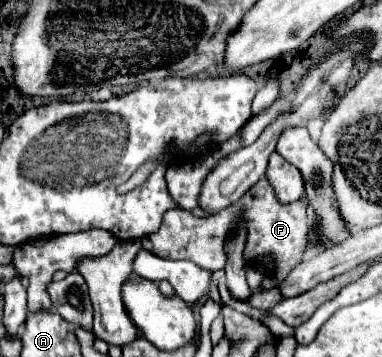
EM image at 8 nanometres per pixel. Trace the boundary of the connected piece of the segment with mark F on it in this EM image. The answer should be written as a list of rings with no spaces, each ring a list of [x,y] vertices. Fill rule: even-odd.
[[[261,178],[249,192],[245,192],[237,202],[233,202],[229,208],[221,210],[217,216],[200,218],[191,212],[181,208],[168,210],[163,216],[163,224],[157,230],[157,234],[147,236],[141,240],[141,246],[161,258],[167,260],[191,260],[197,266],[215,272],[225,268],[225,250],[219,250],[219,246],[225,246],[225,240],[237,230],[239,224],[245,226],[247,238],[245,238],[245,250],[243,256],[247,262],[255,262],[261,258],[271,258],[273,270],[271,276],[277,282],[283,282],[287,274],[301,262],[303,252],[309,242],[309,214],[307,214],[307,198],[303,196],[297,202],[281,204],[273,192],[273,186],[267,178]]]

